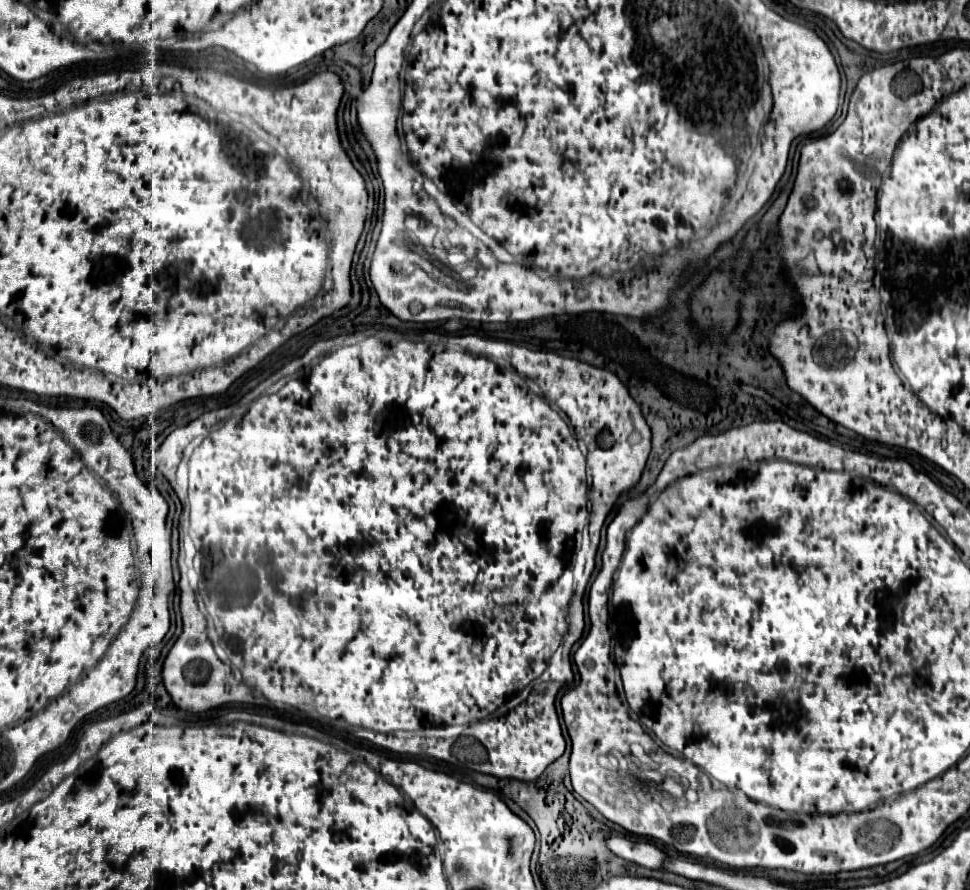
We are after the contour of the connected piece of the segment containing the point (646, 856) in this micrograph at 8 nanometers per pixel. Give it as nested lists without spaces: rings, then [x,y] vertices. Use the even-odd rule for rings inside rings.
[[[611,836],[607,838],[607,848],[617,854],[619,858],[625,858],[633,864],[641,864],[645,868],[653,868],[653,870],[659,870],[661,868],[661,862],[665,858],[665,854],[655,848],[653,844],[649,842],[633,842],[633,840],[627,840],[623,836]]]

